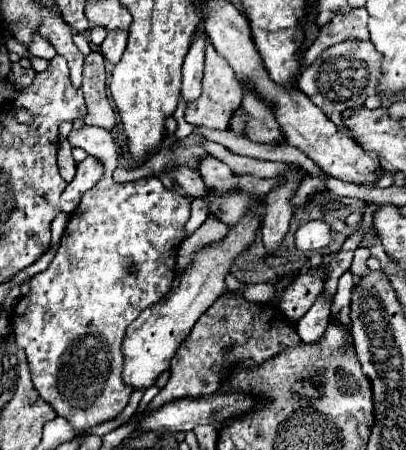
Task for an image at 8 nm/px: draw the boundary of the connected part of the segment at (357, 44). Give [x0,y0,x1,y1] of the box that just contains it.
[298,41,382,119]

